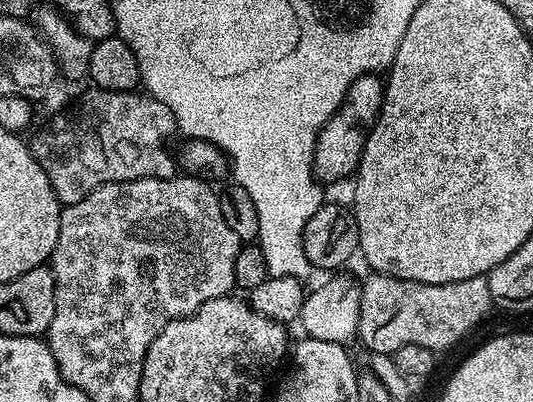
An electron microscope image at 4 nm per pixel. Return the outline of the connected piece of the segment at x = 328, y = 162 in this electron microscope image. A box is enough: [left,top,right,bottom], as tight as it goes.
[315,76,384,178]

